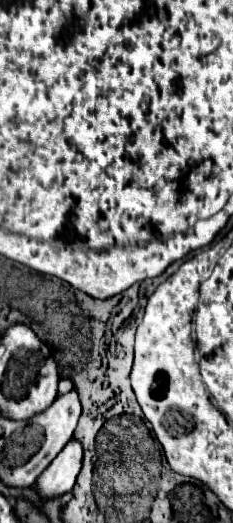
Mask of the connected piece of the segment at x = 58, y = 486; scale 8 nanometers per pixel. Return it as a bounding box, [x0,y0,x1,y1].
[34,439,82,501]

